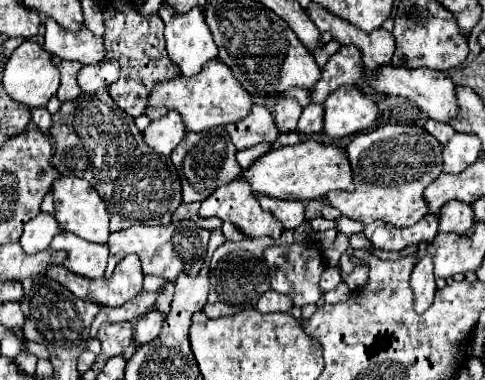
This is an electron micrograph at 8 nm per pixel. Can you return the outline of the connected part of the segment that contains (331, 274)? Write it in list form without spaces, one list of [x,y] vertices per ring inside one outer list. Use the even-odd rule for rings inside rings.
[[[326,267],[326,269],[322,271],[322,277],[320,277],[320,289],[322,289],[324,293],[336,289],[340,283],[342,283],[342,279],[340,279],[338,269],[334,269],[334,267]]]

